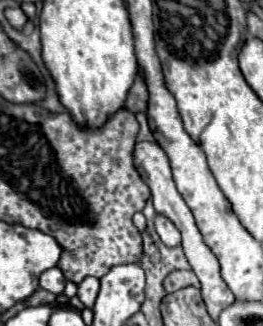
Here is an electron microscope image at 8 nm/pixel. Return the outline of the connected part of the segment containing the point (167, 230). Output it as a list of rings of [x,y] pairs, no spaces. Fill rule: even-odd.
[[[157,214],[157,218],[155,218],[155,230],[157,230],[157,234],[159,234],[159,238],[163,240],[165,246],[177,246],[177,244],[181,244],[181,234],[179,234],[179,230],[173,226],[173,222],[169,218]]]

